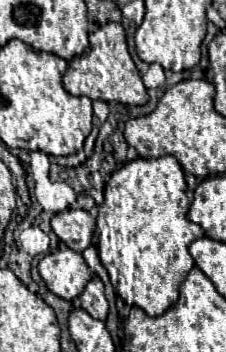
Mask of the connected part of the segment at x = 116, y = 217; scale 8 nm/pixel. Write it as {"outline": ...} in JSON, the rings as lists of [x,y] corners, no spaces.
{"outline":[[[163,155],[157,159],[137,157],[135,161],[129,161],[121,169],[117,169],[111,175],[109,183],[105,185],[105,201],[103,205],[99,205],[99,215],[97,215],[97,229],[99,229],[97,251],[101,263],[105,265],[119,297],[127,305],[141,307],[151,317],[165,313],[171,305],[177,303],[179,287],[195,265],[193,257],[189,255],[189,245],[195,239],[203,237],[205,231],[187,219],[191,199],[193,191],[187,187],[185,173],[173,155]]]}

